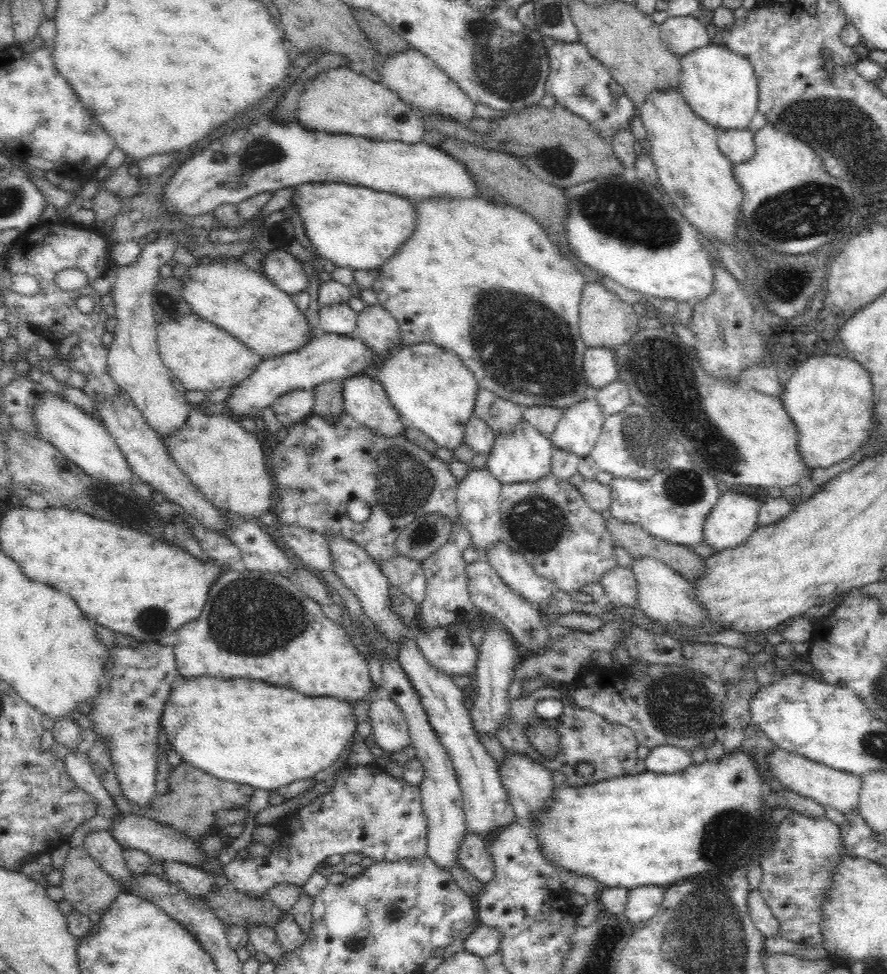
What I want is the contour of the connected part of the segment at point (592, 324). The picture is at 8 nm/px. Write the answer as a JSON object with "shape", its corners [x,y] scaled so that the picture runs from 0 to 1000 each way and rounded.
{"shape":[[[662,290],[655,302],[655,314],[653,316],[653,337],[656,339],[656,347],[661,355],[665,357],[687,357],[703,353],[720,340],[720,324],[711,313],[706,312],[699,305],[678,291]]]}

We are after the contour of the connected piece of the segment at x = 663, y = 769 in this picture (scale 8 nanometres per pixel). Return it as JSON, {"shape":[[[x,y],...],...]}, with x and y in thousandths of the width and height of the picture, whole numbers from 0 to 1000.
{"shape":[[[755,765],[734,768],[726,780],[728,791],[746,795],[764,793],[778,783],[778,772],[769,766],[764,768]]]}

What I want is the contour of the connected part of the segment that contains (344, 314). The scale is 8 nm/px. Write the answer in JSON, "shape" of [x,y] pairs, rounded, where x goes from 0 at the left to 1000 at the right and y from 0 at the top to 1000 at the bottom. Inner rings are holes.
{"shape":[[[379,311],[359,318],[360,340],[368,343],[397,345],[402,339],[402,322],[392,311]]]}

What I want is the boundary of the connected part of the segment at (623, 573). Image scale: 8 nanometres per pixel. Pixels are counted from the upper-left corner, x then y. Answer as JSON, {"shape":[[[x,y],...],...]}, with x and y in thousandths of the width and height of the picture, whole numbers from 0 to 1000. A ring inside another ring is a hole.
{"shape":[[[697,583],[688,585],[676,595],[681,607],[683,607],[684,618],[694,622],[719,622],[719,594],[711,583]]]}

